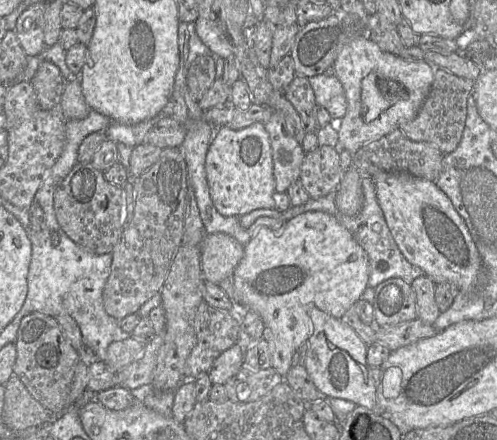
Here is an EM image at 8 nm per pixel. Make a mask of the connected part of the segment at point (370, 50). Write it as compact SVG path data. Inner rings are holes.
M368 35L344 45L333 66L347 100L347 111L338 130L335 149L339 153L345 149L352 155L363 145L413 120L431 89L436 69L440 68L427 61L409 61L385 52Z

